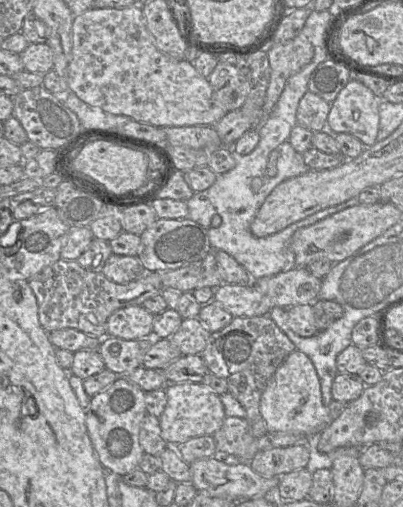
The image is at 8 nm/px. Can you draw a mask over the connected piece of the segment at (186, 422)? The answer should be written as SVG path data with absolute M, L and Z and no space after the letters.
M201 382L170 383L165 388L167 403L159 416L163 439L170 445L203 435L213 435L226 417L220 396Z

